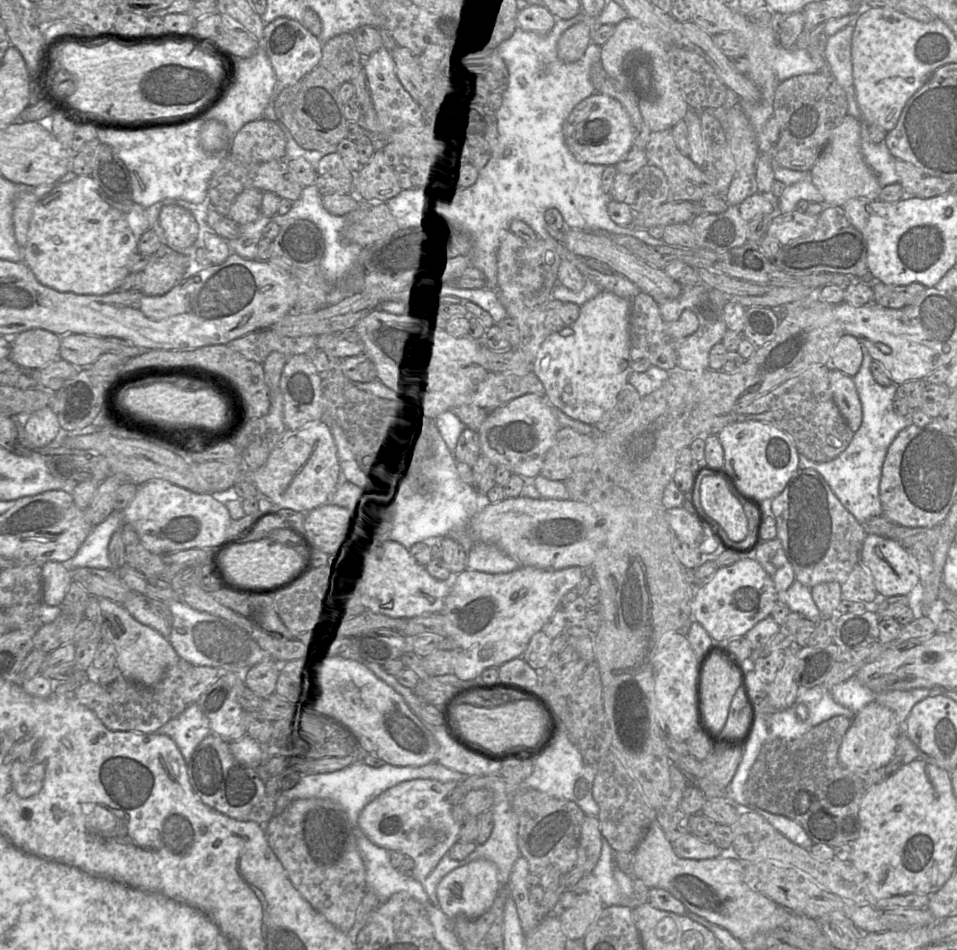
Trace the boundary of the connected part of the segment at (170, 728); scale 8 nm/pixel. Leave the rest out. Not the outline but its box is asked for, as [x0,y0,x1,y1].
[155,703,210,763]

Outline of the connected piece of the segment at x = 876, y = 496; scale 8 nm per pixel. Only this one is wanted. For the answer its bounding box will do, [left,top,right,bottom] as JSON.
[799,344,913,523]

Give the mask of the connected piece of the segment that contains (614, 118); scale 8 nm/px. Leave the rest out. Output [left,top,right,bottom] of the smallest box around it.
[563,93,633,166]

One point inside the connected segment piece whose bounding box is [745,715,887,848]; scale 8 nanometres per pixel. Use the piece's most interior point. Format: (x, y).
(802, 779)

